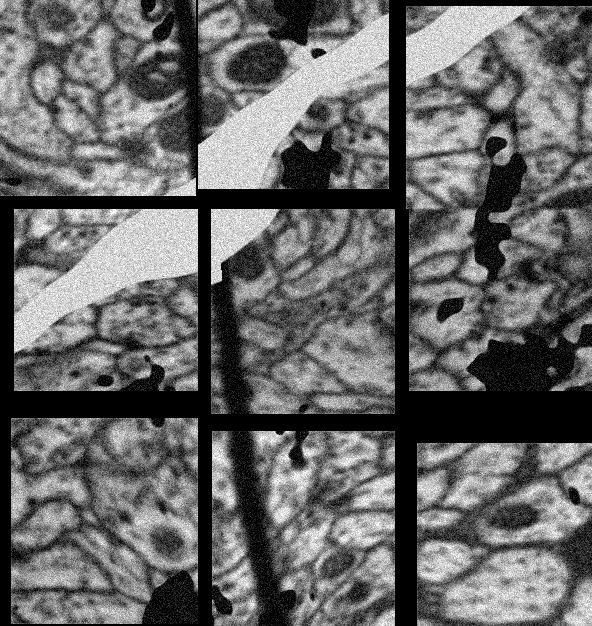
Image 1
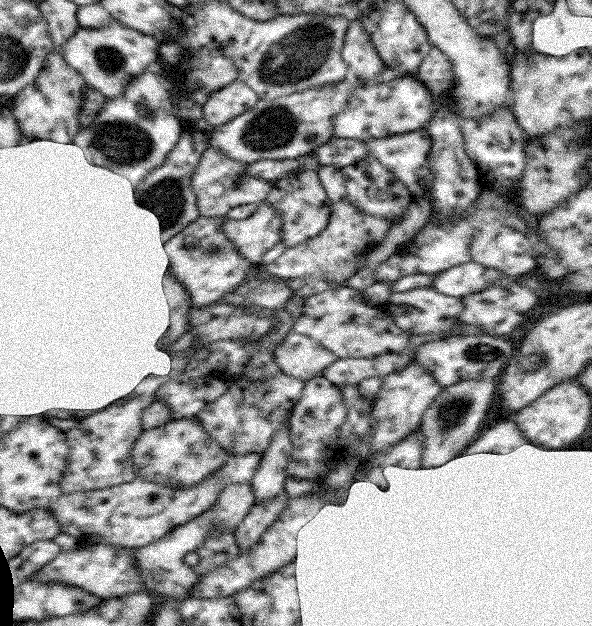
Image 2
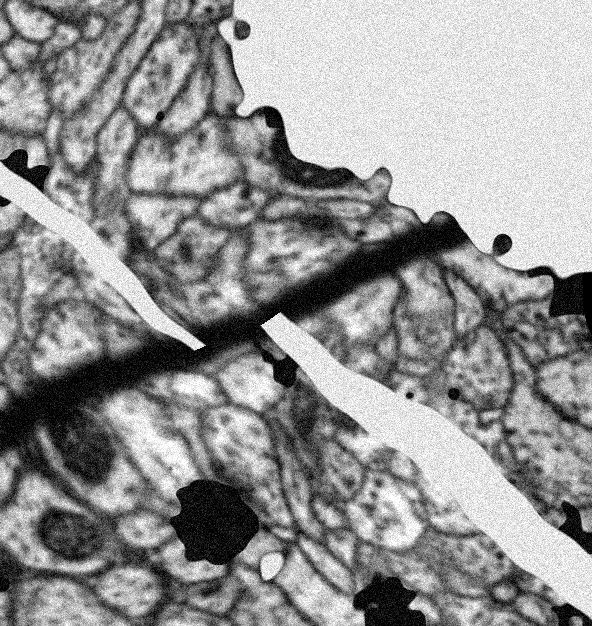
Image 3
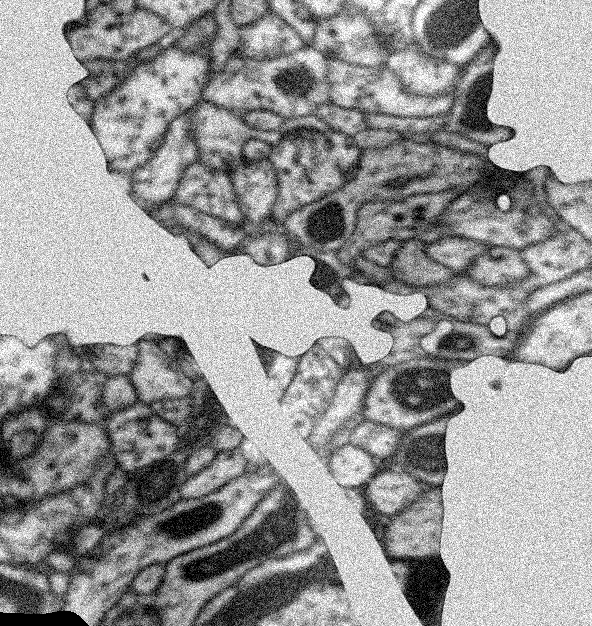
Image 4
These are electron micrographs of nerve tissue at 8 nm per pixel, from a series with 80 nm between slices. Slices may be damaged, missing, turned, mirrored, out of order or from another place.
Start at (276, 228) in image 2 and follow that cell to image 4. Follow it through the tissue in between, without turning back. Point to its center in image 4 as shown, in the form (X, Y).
(256, 186)

